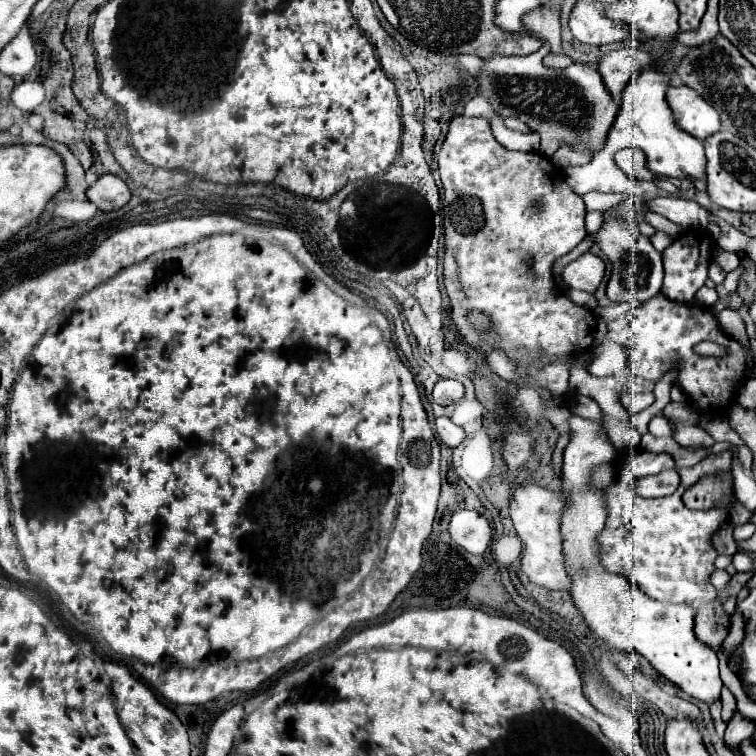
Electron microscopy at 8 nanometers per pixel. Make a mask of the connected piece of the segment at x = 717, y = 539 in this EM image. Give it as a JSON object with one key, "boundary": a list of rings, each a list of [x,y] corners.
{"boundary":[[[724,525],[716,535],[714,535],[714,545],[716,545],[716,551],[720,555],[734,555],[738,549],[736,549],[736,541],[732,537],[732,525]]]}

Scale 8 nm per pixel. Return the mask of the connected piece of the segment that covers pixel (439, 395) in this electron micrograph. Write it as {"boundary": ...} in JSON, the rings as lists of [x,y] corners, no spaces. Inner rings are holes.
{"boundary":[[[440,379],[434,385],[434,391],[432,391],[432,399],[438,405],[456,403],[462,395],[464,395],[464,385],[460,381],[456,381],[456,379]]]}

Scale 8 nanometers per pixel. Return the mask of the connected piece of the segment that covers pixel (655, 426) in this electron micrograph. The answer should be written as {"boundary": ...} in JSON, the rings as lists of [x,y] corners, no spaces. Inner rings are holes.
{"boundary":[[[656,415],[656,417],[652,417],[652,421],[648,423],[648,431],[650,431],[654,437],[662,437],[664,433],[672,435],[672,425],[670,425],[668,419],[664,419],[662,415]]]}

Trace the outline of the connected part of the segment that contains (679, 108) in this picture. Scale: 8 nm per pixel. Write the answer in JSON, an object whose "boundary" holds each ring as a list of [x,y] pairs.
{"boundary":[[[672,85],[668,89],[668,105],[676,123],[692,137],[702,139],[720,131],[718,111],[688,85]]]}

